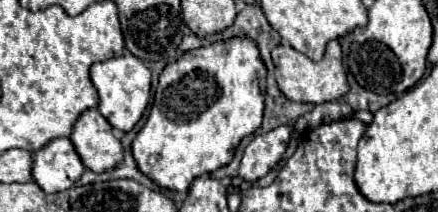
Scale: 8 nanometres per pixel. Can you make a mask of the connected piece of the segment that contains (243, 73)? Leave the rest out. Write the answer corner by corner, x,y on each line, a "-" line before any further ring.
249,37
185,51
159,77
161,101
153,101
149,119
133,141
137,167
163,189
187,191
199,175
231,163
241,139
261,127
265,87
267,67

